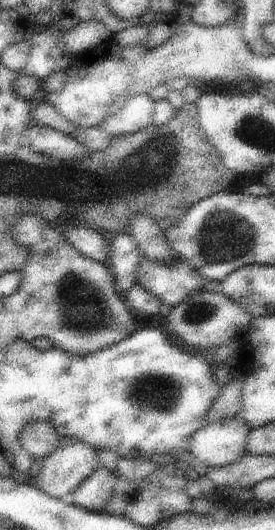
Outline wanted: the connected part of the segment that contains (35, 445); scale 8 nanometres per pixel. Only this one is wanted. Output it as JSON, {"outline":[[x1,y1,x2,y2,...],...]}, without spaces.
{"outline":[[32,421,20,431,23,449,34,458,49,457,60,448,61,436,49,422]]}

